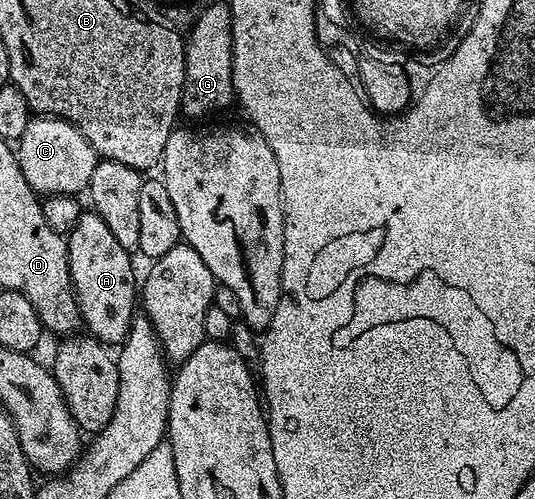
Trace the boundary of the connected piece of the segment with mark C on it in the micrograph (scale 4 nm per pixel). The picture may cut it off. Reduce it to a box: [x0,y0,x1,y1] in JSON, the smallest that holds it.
[17,117,96,196]

